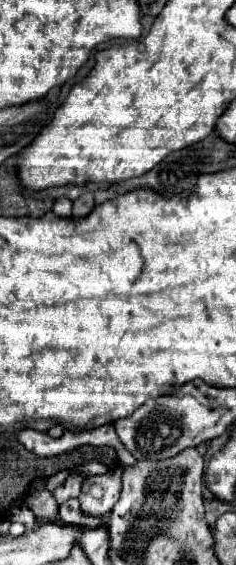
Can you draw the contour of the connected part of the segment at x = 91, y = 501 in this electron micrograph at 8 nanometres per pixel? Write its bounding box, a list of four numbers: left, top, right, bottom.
[80,469,122,517]

